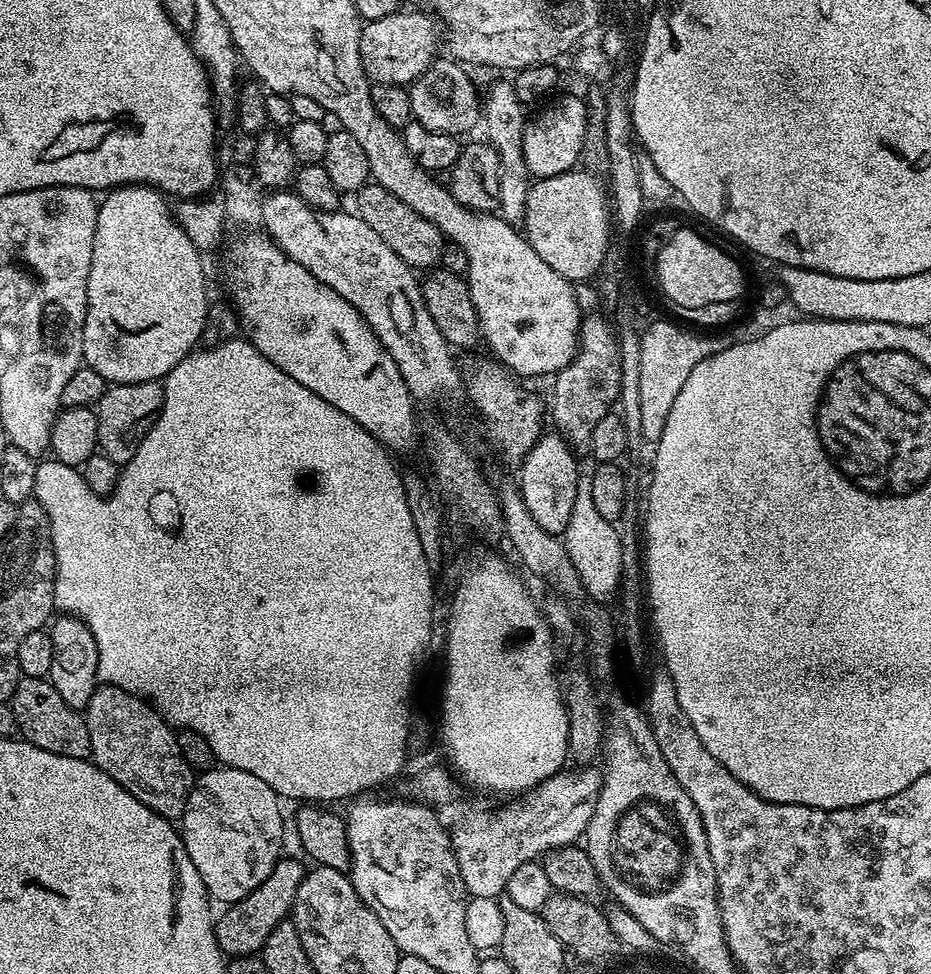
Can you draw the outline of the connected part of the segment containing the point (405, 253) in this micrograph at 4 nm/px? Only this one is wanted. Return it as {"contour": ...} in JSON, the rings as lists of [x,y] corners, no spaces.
{"contour":[[[364,184],[354,198],[357,208],[355,211],[360,220],[366,222],[366,226],[370,226],[370,230],[374,230],[374,234],[378,234],[378,238],[382,238],[382,242],[386,242],[386,246],[390,246],[390,250],[394,250],[394,254],[398,254],[398,258],[402,258],[402,262],[406,262],[409,268],[428,270],[439,265],[446,237],[440,233],[438,226],[410,210],[410,206],[402,202],[402,198],[394,198],[394,194],[390,194],[390,190],[386,190],[381,184]]]}

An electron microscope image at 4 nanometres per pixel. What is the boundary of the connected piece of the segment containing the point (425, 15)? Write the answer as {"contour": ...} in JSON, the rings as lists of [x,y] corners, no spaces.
{"contour":[[[398,10],[394,14],[386,14],[386,18],[369,20],[360,29],[360,57],[364,73],[367,74],[372,84],[402,84],[411,85],[412,81],[419,78],[422,73],[437,59],[436,47],[441,47],[442,32],[438,27],[438,20],[435,15],[424,10],[416,12],[404,12]]]}

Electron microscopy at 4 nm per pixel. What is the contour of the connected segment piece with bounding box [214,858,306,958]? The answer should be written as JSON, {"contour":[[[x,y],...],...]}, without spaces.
{"contour":[[[280,858],[273,867],[273,872],[260,886],[235,904],[225,907],[221,916],[219,913],[215,917],[216,941],[225,957],[250,956],[263,949],[266,938],[270,938],[270,930],[274,930],[274,926],[281,924],[291,913],[305,871],[305,865],[300,865],[298,861]]]}

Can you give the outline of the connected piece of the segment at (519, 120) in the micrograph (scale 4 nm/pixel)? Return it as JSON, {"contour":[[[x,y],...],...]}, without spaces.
{"contour":[[[509,79],[491,84],[482,104],[482,122],[486,124],[487,141],[500,156],[499,213],[508,223],[523,221],[525,202],[532,185],[532,176],[523,156],[523,132],[528,121],[526,106],[521,102]]]}

